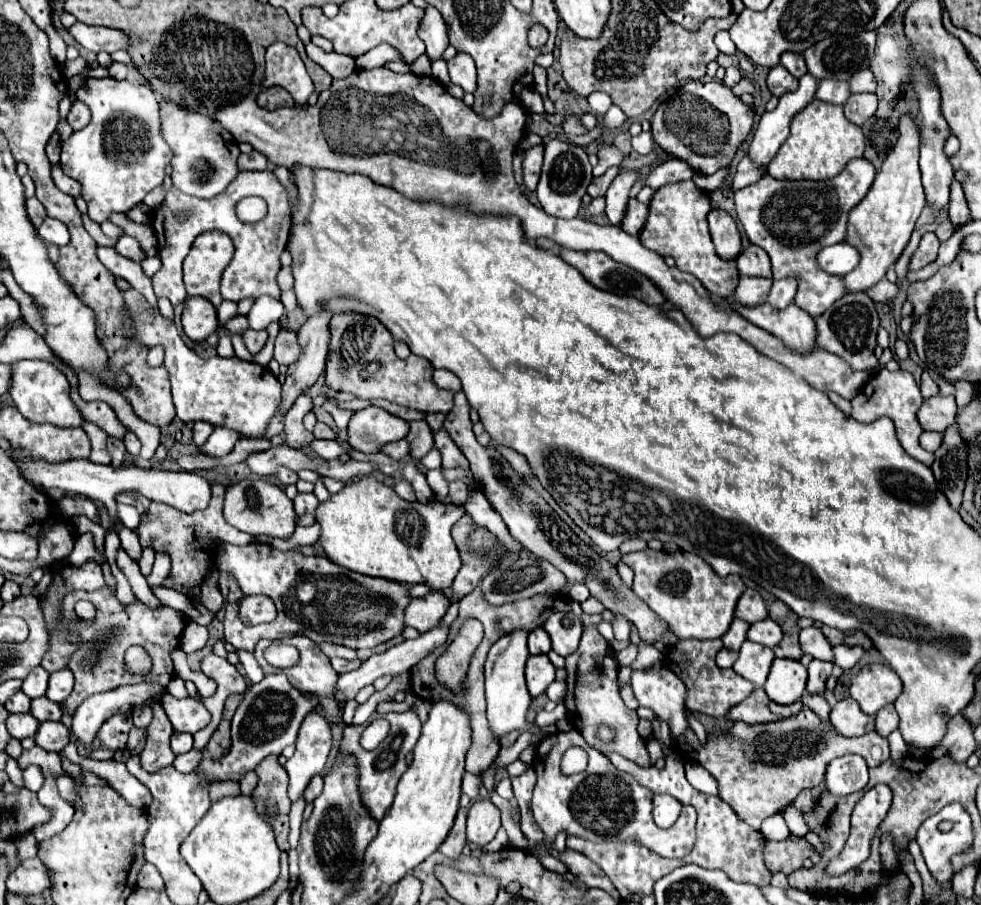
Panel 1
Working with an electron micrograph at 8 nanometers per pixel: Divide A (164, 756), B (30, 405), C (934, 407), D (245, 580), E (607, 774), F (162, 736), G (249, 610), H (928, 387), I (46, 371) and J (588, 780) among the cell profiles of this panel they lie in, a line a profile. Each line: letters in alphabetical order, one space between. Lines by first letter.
A F
B I
C
D
E J
G
H

